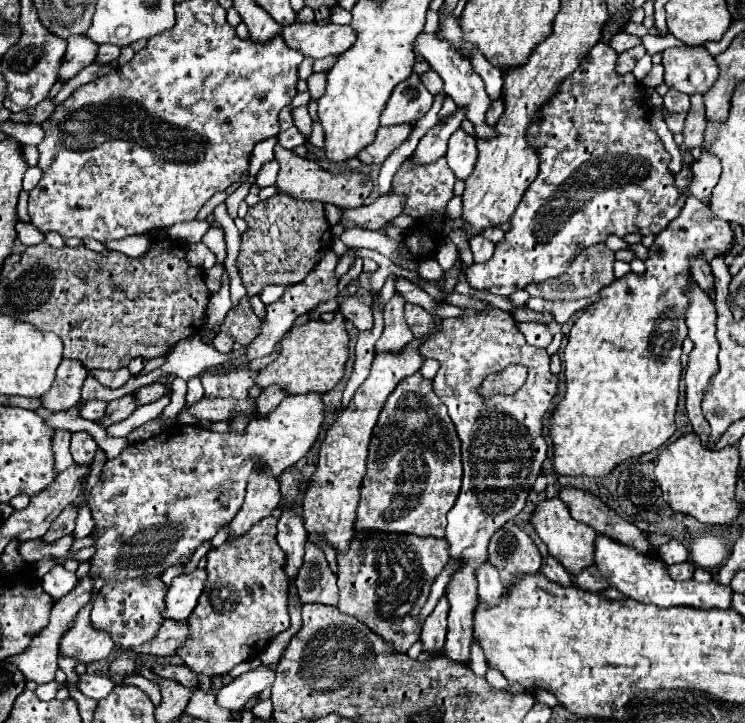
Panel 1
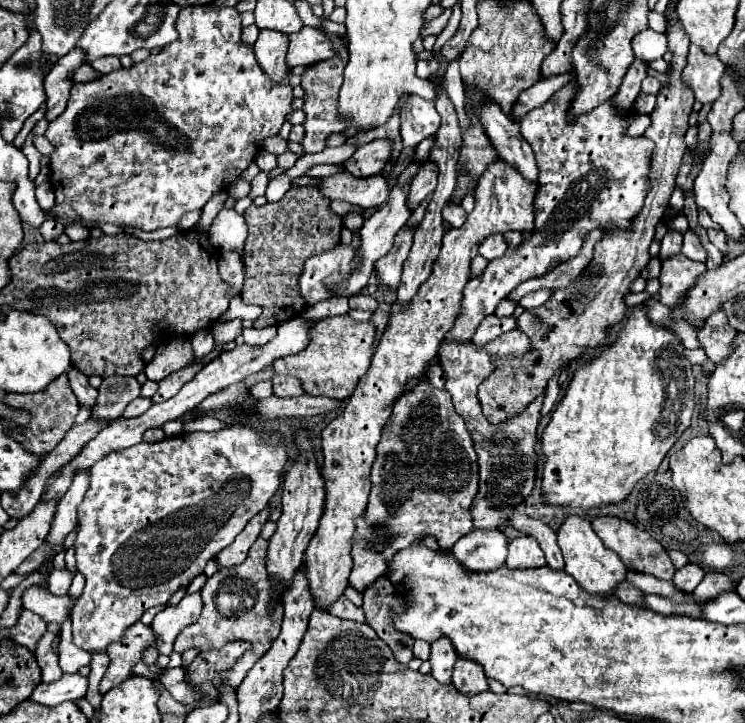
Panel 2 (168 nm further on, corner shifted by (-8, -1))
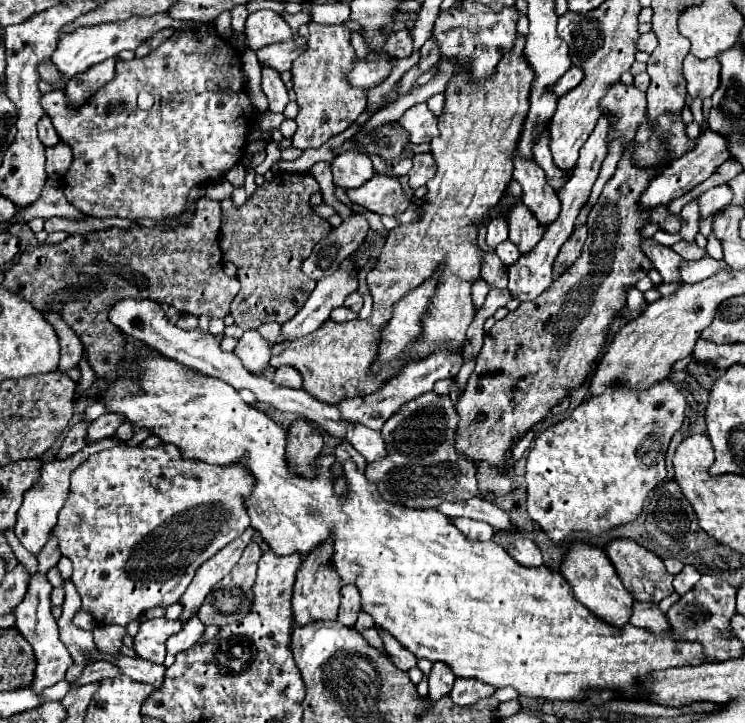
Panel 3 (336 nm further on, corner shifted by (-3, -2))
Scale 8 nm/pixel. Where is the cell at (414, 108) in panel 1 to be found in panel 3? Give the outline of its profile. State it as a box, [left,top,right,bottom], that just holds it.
[401,104,439,144]

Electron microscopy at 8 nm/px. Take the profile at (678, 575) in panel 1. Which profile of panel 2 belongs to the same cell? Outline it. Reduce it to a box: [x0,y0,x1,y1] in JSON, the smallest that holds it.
[674,563,704,591]

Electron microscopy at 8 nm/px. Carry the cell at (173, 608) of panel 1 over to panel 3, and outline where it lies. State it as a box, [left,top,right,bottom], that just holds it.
[133,618,181,664]

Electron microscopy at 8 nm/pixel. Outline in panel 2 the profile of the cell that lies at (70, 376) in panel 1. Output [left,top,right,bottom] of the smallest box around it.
[4,373,80,453]

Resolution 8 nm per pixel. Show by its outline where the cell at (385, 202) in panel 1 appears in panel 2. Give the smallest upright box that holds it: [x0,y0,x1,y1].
[406,161,438,211]

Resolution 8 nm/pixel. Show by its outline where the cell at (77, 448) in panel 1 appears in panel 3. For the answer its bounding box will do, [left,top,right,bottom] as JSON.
[15,538,73,696]

